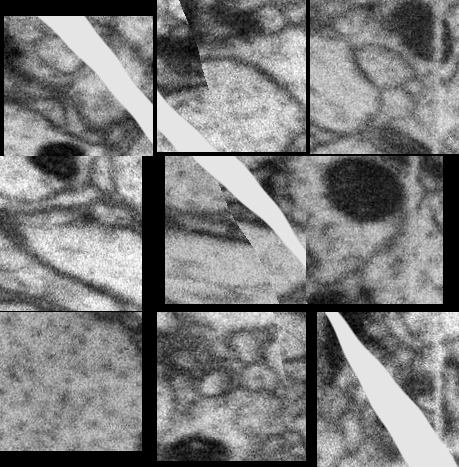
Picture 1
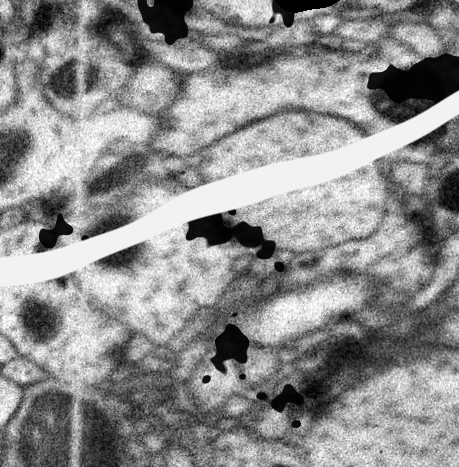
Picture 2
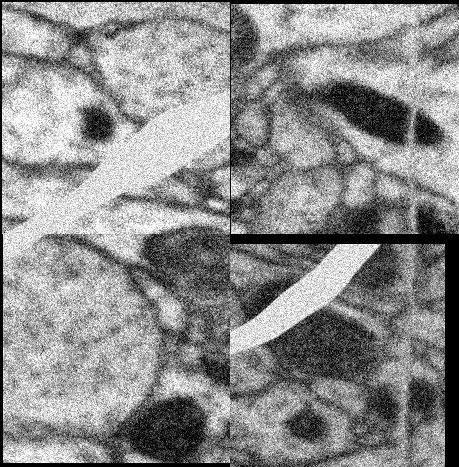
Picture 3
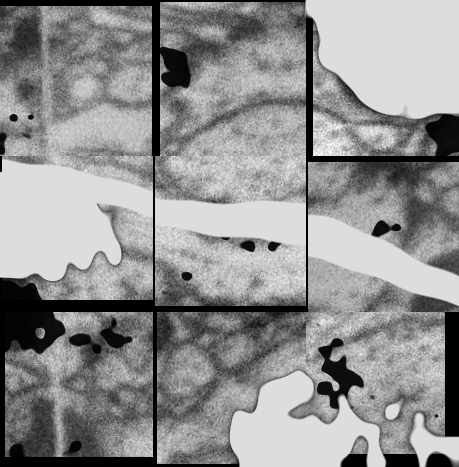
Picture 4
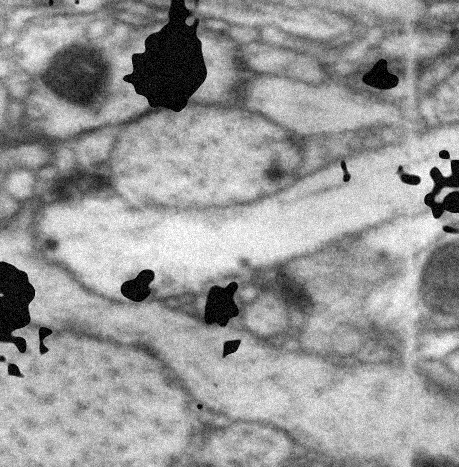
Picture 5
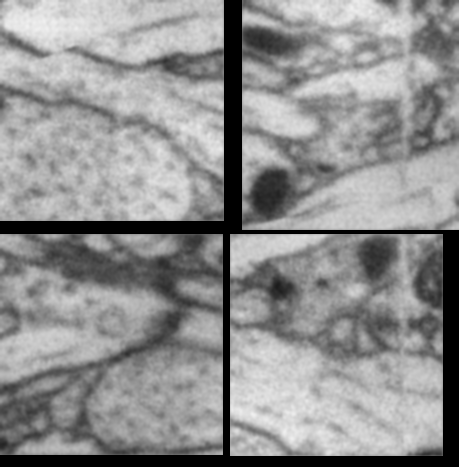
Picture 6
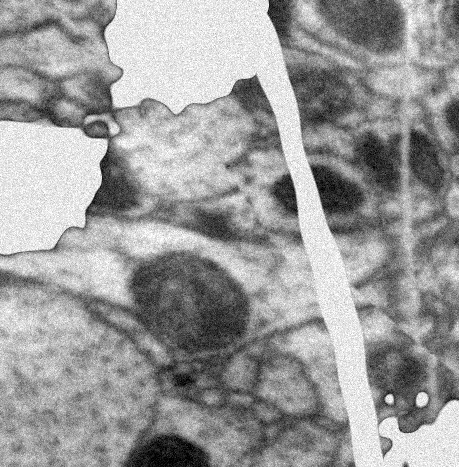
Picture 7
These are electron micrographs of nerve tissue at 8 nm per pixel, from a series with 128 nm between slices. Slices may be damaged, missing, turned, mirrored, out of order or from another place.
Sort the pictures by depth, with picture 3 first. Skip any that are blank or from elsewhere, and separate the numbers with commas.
3, 7, 1, 2, 4, 5, 6

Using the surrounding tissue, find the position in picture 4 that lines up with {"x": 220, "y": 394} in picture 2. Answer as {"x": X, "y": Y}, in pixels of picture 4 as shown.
{"x": 192, "y": 396}

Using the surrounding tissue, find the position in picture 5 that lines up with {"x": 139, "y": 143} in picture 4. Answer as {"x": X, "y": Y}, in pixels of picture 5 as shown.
{"x": 317, "y": 124}

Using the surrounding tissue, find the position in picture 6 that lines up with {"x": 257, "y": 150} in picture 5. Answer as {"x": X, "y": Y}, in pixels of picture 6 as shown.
{"x": 252, "y": 162}

